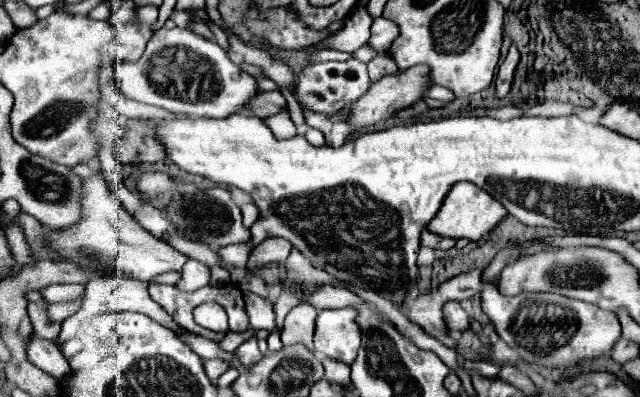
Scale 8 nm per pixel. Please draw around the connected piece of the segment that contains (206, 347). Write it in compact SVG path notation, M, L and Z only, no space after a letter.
M181 331L177 333L177 337L189 345L201 359L223 359L227 361L231 367L235 365L235 353L229 353L229 351L223 351L219 347L219 343L203 337L203 335L195 335L195 333L187 333L187 331Z

